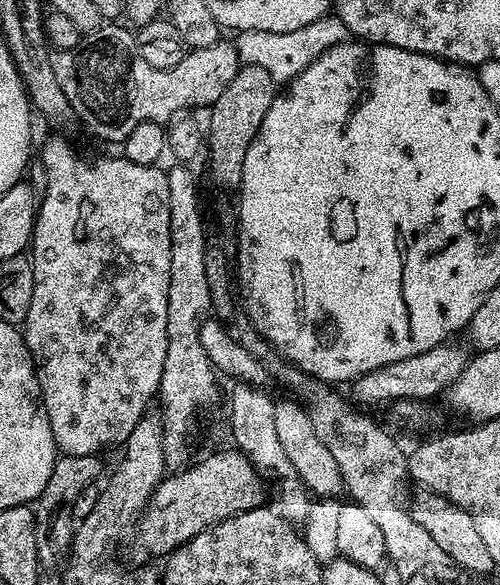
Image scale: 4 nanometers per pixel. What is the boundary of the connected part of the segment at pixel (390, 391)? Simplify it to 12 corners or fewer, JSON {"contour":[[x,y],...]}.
{"contour":[[451,342],[382,365],[351,384],[360,403],[429,401],[469,356]]}

